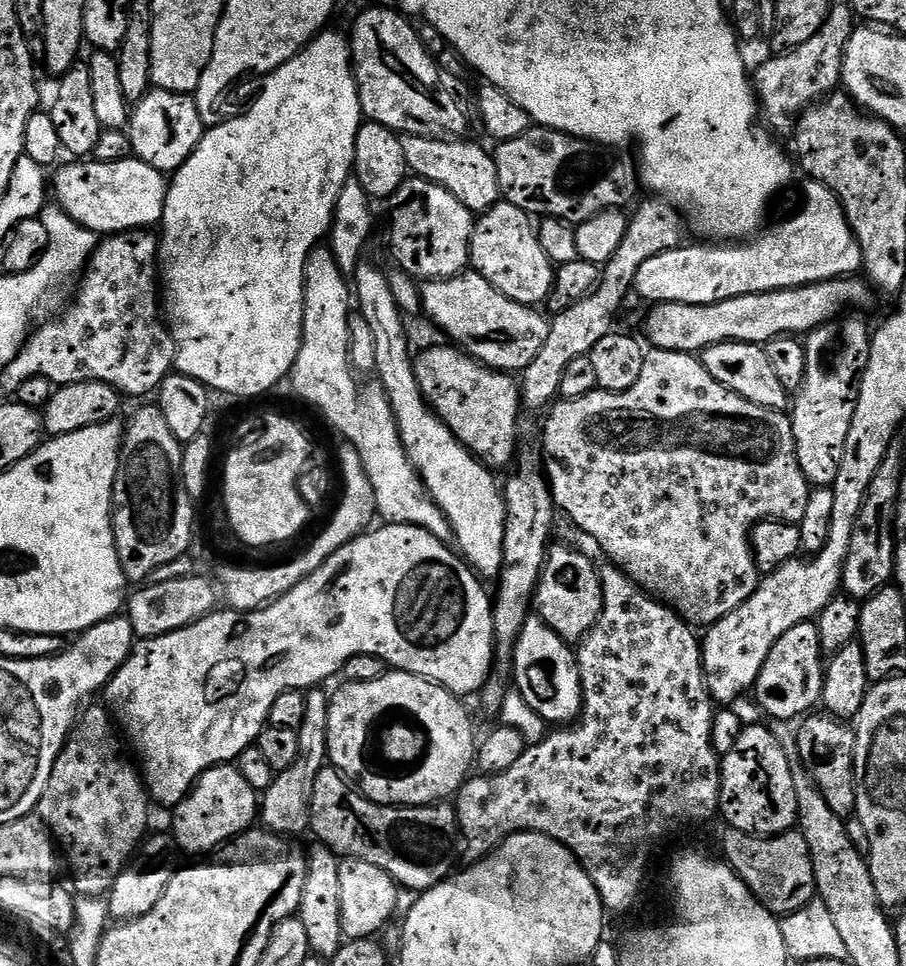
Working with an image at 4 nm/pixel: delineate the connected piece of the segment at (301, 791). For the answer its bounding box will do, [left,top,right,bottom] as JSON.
[258,687,330,838]

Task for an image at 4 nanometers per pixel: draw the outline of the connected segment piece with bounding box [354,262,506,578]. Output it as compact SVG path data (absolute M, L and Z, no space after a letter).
M368 262L359 264L354 273L354 300L358 305L358 315L370 322L370 330L374 334L374 355L378 357L375 375L380 376L379 387L388 395L409 460L419 472L428 495L440 507L442 514L446 514L455 547L462 553L463 559L481 577L499 577L500 567L504 564L506 510L501 485L498 480L496 484L492 477L495 476L493 469L457 442L452 431L428 407L424 395L420 393L414 356L408 353L408 332L404 329L406 320L398 302L394 302L388 276Z

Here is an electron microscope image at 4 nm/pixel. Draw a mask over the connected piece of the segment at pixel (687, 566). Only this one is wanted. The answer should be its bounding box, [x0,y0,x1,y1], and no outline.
[544,348,810,630]

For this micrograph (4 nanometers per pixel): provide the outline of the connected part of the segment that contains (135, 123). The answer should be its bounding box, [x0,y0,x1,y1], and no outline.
[126,87,206,174]

